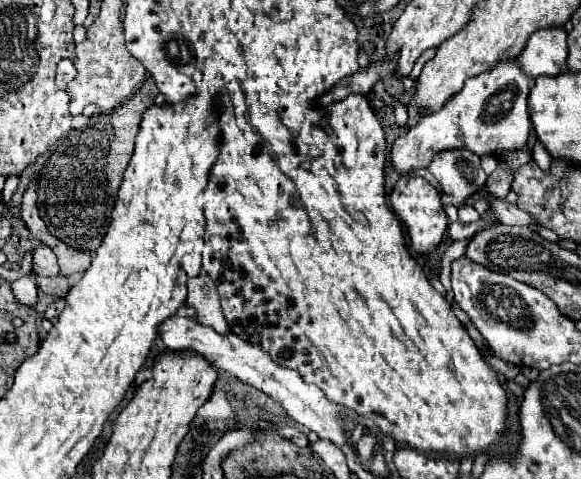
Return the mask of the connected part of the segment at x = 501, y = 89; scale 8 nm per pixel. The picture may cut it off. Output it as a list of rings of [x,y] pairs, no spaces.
[[[516,59],[502,61],[490,71],[470,77],[464,89],[440,111],[422,117],[416,127],[394,141],[390,149],[390,169],[400,175],[424,169],[432,157],[444,149],[464,147],[476,155],[498,155],[498,151],[512,151],[526,145],[532,129],[528,113],[530,87],[532,79],[518,67]]]

